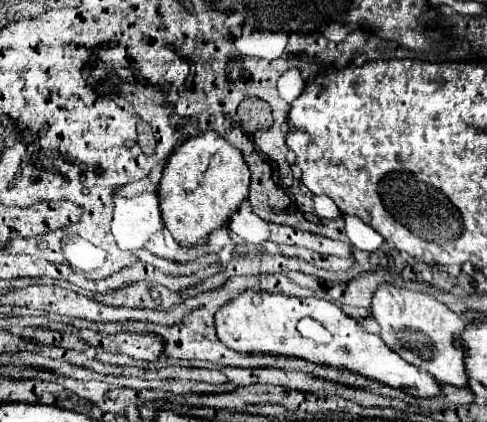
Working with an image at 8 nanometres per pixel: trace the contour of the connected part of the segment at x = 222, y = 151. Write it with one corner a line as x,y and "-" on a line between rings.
206,131
186,139
170,155
162,171
158,197
166,229
180,245
196,245
230,219
230,215
248,197
248,185
250,169
244,161
244,155
238,153
238,149
216,131

